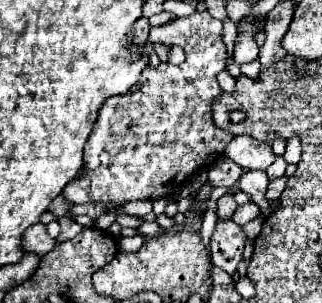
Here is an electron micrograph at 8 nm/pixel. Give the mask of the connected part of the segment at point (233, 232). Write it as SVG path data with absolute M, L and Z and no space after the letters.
M218 220L214 234L210 238L212 264L226 270L228 274L234 274L238 262L242 260L244 244L246 244L246 234L242 226L238 226L232 220Z

